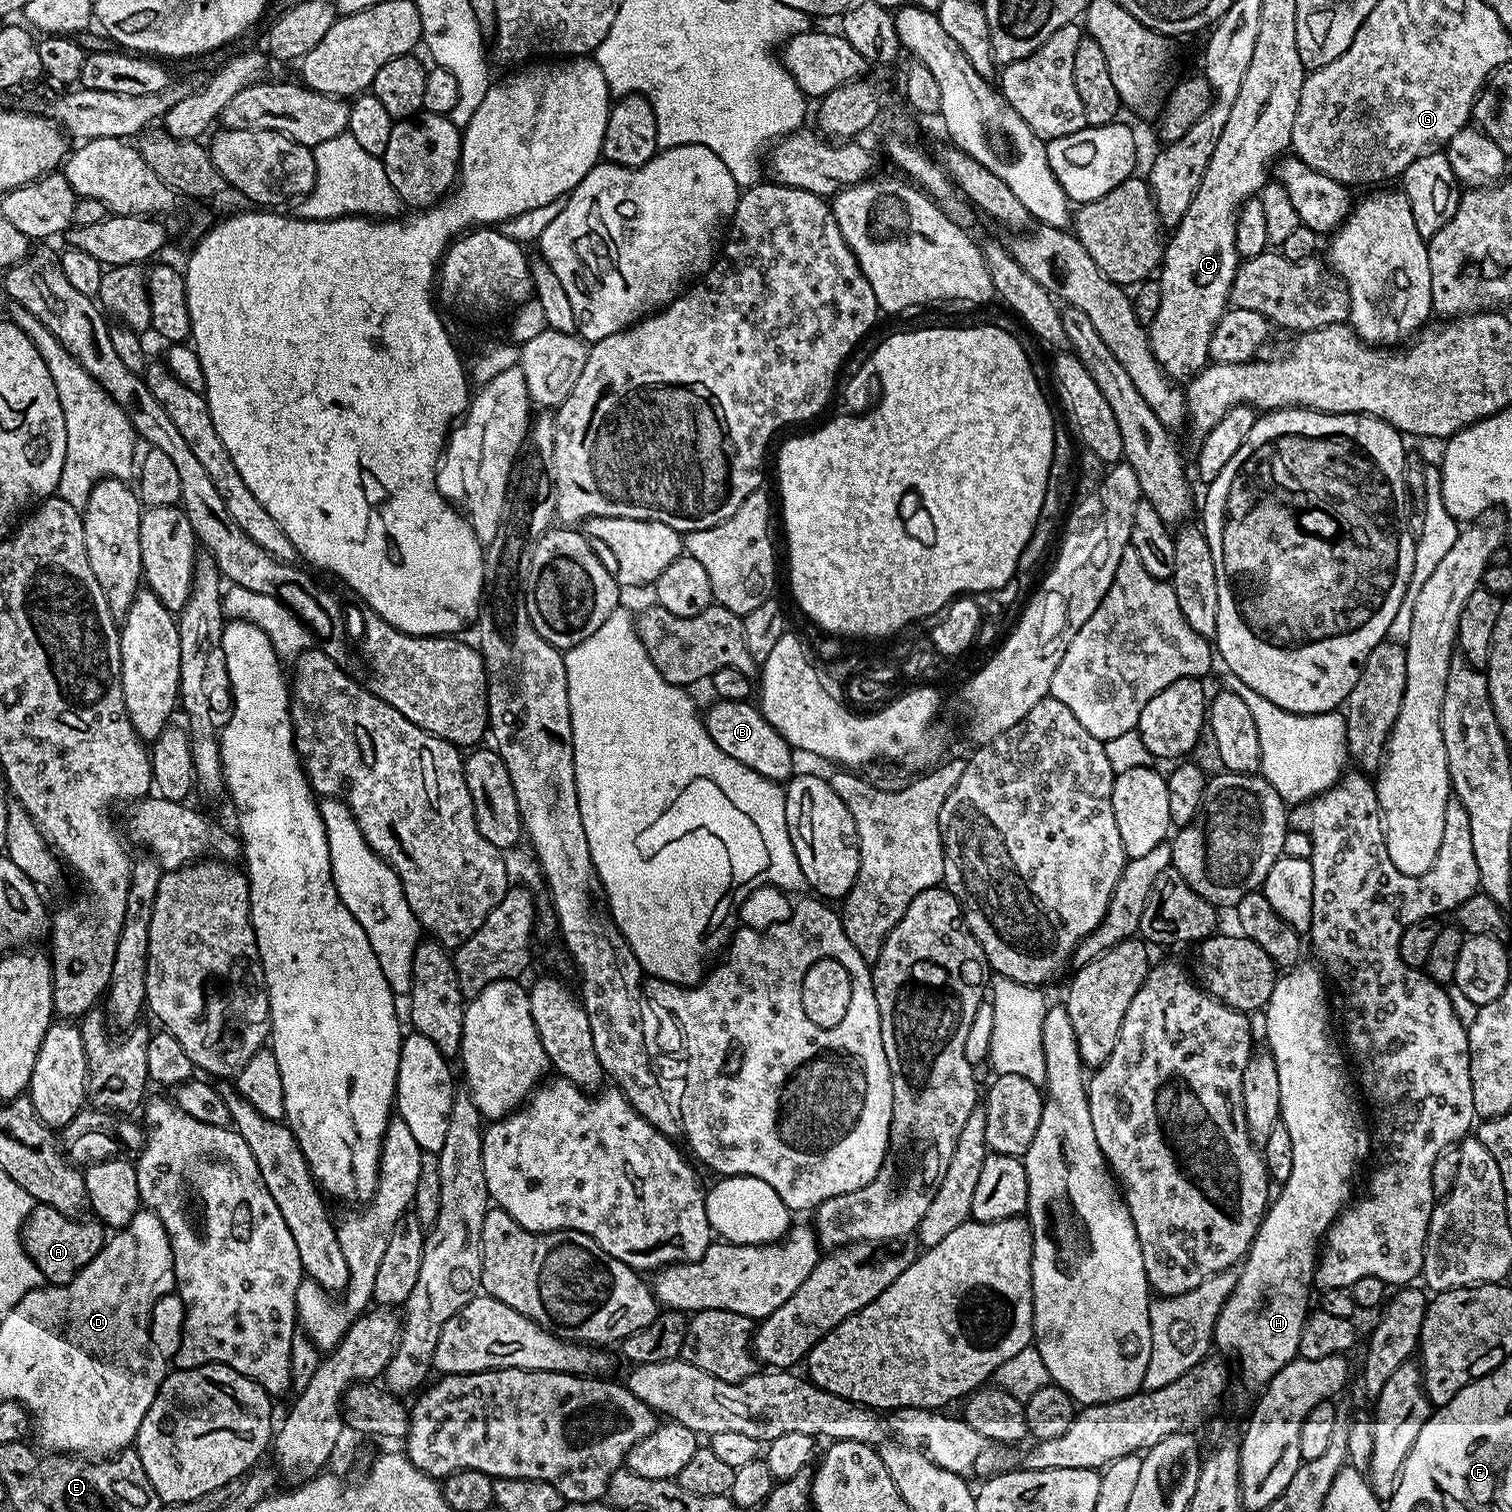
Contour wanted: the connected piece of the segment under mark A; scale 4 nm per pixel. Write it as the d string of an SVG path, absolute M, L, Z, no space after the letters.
M36 1204L32 1213L24 1219L24 1228L20 1238L24 1242L26 1254L38 1266L41 1277L49 1285L65 1284L87 1266L102 1250L106 1243L106 1228L99 1219L89 1218L85 1224L79 1224L79 1219L54 1210L54 1206Z

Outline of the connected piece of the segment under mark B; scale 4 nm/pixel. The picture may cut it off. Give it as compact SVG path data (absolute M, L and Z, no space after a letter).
M716 700L709 706L708 713L703 713L702 719L722 754L730 754L730 758L742 762L742 766L762 774L767 780L784 782L793 775L794 749L788 745L786 738L782 738L782 734L778 734L778 730L774 730L774 726L770 726L770 722L766 722L755 703Z

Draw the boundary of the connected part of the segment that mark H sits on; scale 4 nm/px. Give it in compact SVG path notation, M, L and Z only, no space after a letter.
M1301 962L1277 975L1274 994L1270 994L1268 1006L1263 1009L1266 1014L1263 1039L1266 1041L1266 1048L1273 1054L1274 1065L1278 1070L1281 1091L1279 1119L1286 1130L1290 1130L1290 1139L1294 1145L1294 1166L1290 1166L1290 1178L1279 1185L1280 1193L1277 1196L1275 1193L1274 1199L1269 1203L1258 1234L1242 1261L1237 1285L1216 1320L1215 1347L1233 1348L1240 1359L1241 1370L1248 1372L1250 1379L1260 1380L1259 1382L1266 1382L1271 1376L1278 1374L1282 1366L1297 1359L1302 1326L1310 1311L1308 1287L1311 1289L1314 1284L1318 1249L1336 1217L1349 1203L1348 1195L1352 1192L1352 1184L1348 1179L1359 1166L1360 1159L1367 1154L1368 1140L1370 1144L1369 1129L1368 1132L1364 1129L1364 1120L1356 1105L1358 1092L1354 1087L1353 1077L1352 1080L1348 1077L1348 1068L1344 1065L1345 1053L1332 1037L1332 1024L1328 1021L1329 989L1326 987L1326 977L1315 963L1312 964Z

